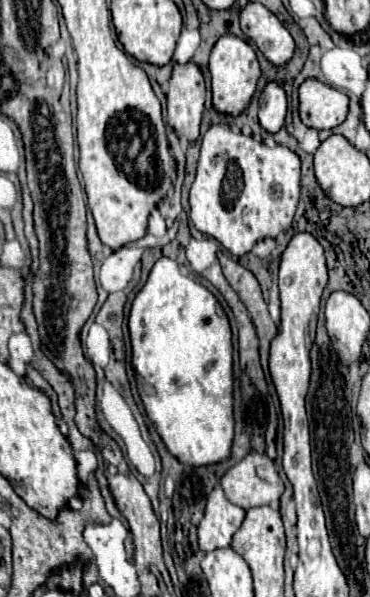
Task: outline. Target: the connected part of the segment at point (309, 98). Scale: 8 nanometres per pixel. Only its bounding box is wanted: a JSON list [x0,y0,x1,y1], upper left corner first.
[298,79,348,129]

